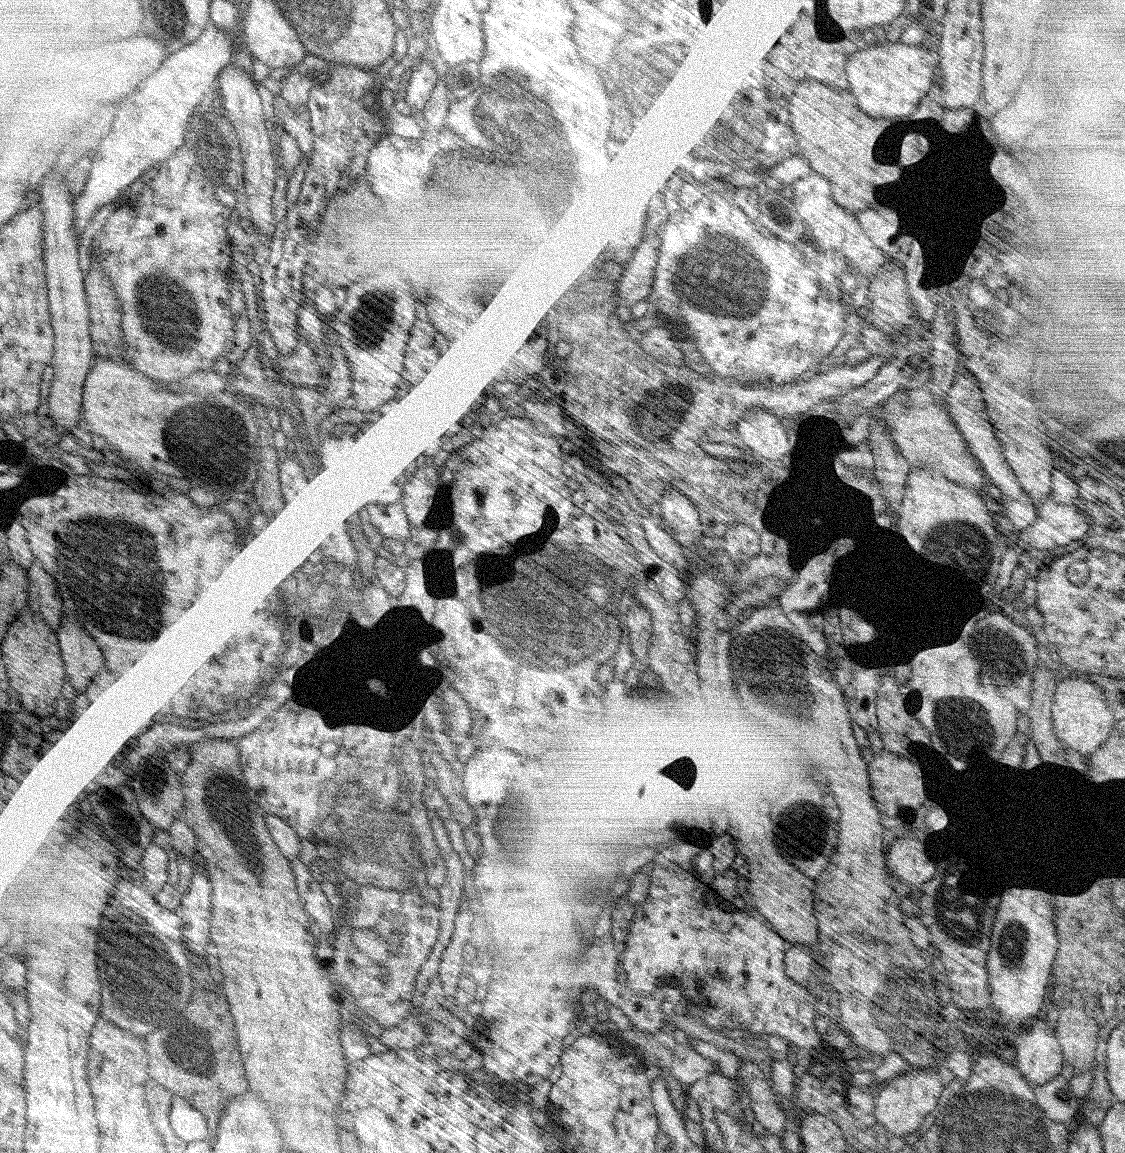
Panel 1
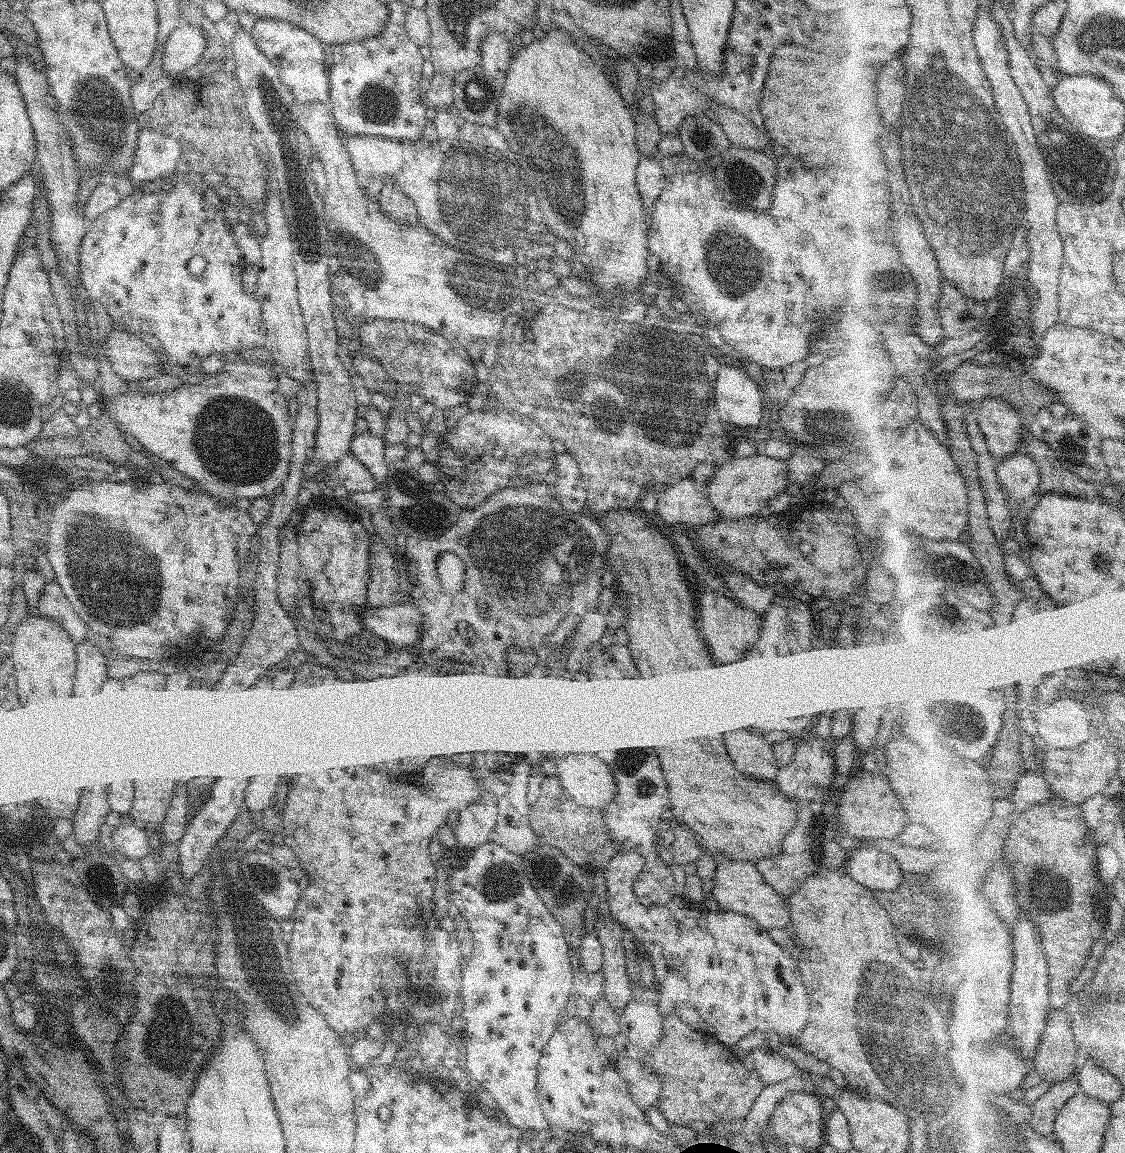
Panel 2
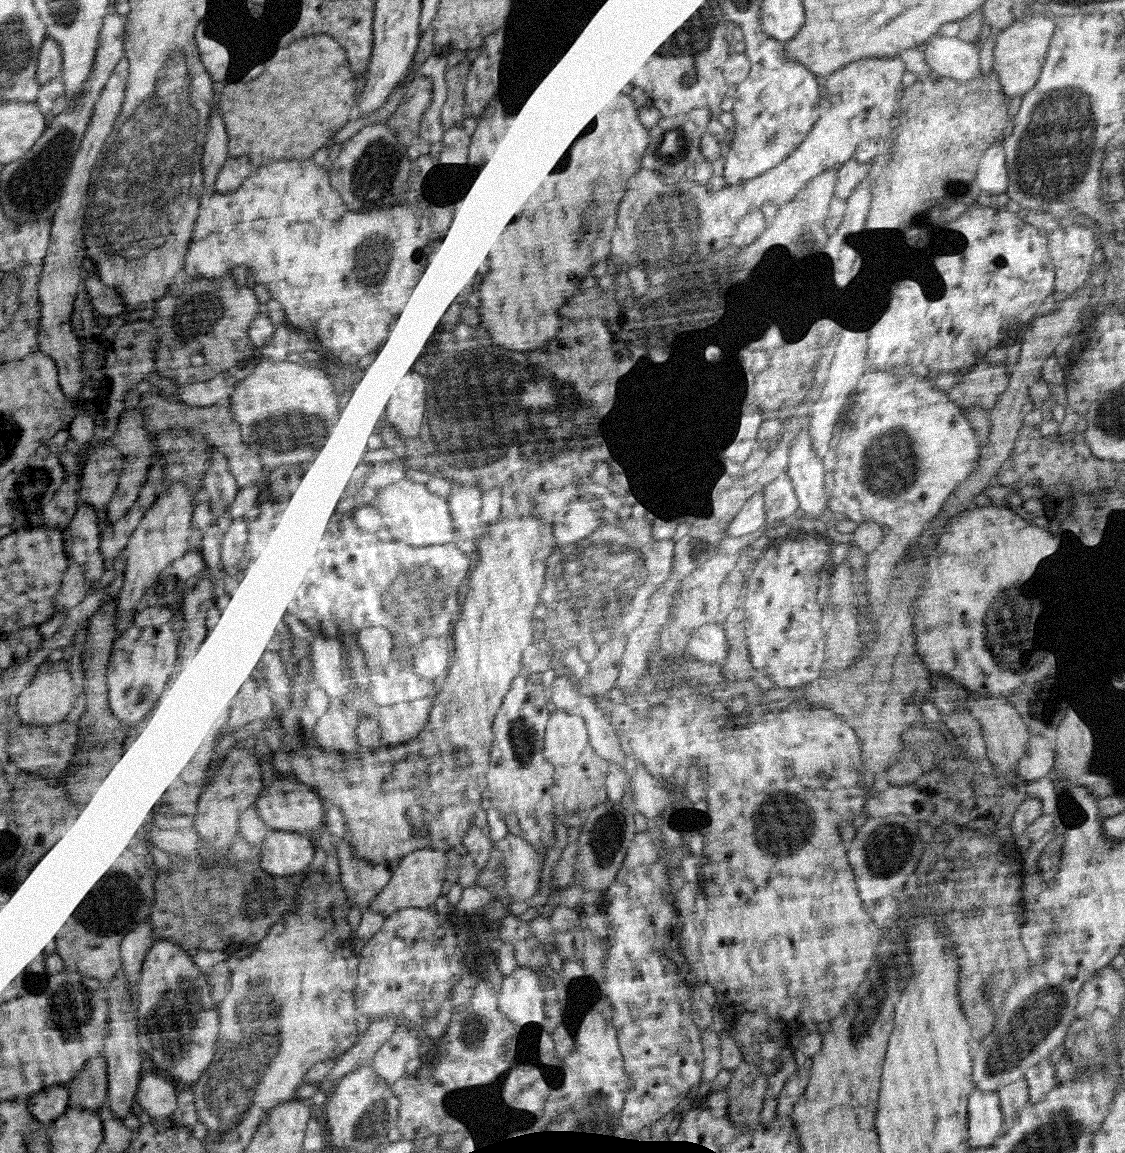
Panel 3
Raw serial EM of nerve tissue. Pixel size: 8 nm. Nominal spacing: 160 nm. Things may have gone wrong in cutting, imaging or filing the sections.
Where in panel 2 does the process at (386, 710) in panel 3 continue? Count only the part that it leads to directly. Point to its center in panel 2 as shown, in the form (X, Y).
(753, 756)

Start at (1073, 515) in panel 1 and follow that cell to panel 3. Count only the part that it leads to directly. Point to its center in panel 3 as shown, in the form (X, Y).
(85, 555)

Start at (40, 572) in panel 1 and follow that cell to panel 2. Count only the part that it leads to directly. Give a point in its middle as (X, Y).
(54, 605)

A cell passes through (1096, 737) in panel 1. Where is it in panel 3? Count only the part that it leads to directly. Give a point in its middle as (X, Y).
(50, 695)

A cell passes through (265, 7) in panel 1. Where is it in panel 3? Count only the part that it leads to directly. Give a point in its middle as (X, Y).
(664, 228)

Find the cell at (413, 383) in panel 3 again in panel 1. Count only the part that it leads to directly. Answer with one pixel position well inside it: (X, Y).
(763, 434)

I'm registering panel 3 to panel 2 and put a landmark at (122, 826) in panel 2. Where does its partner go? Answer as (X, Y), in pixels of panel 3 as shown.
(1036, 790)

